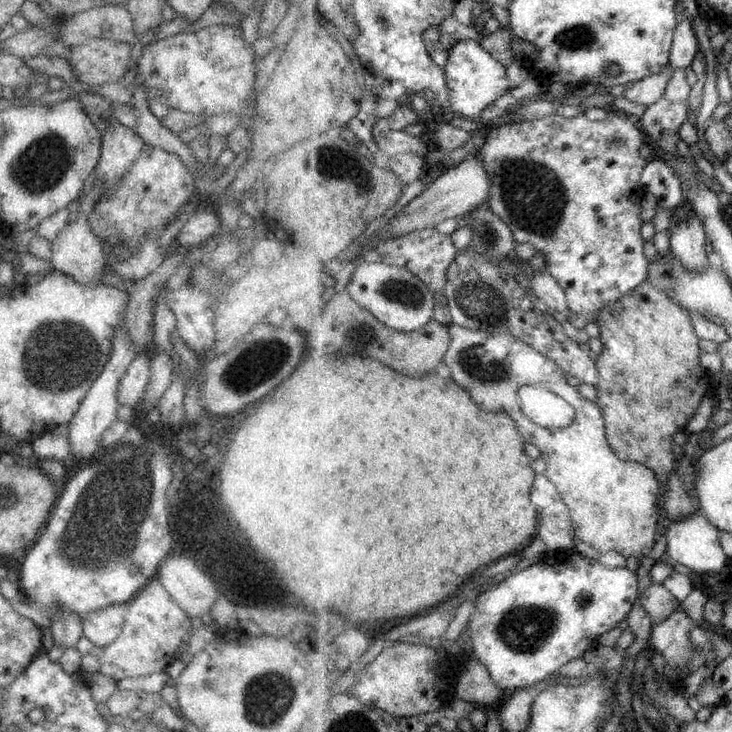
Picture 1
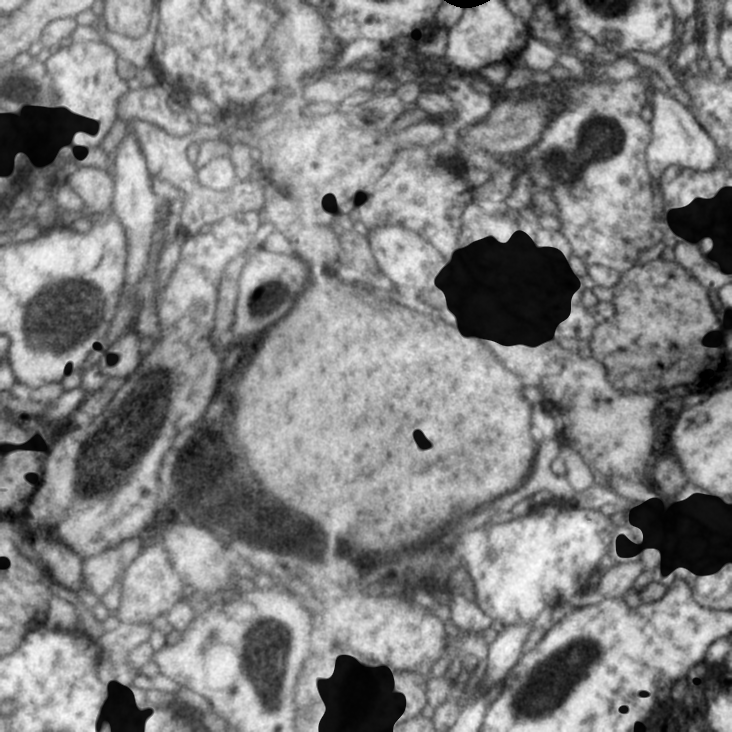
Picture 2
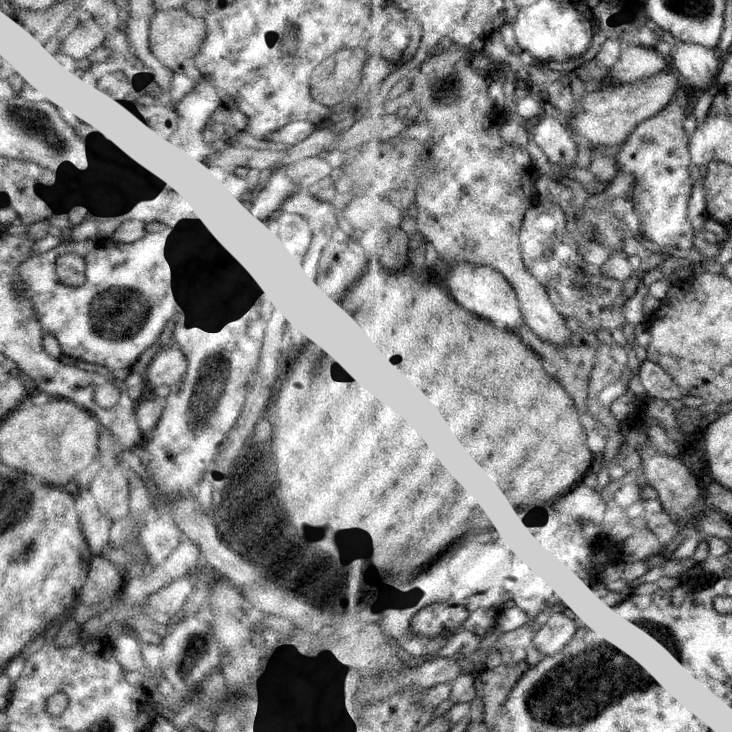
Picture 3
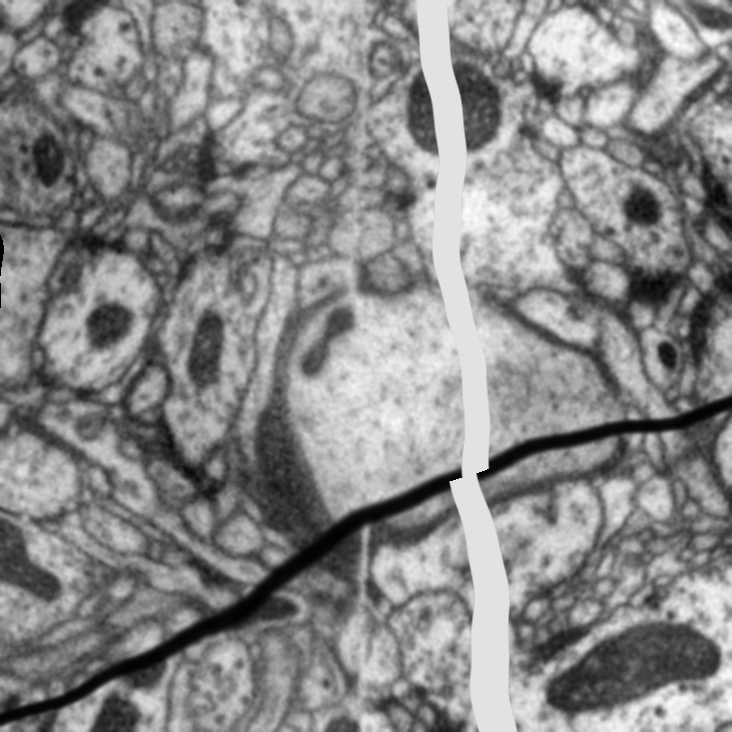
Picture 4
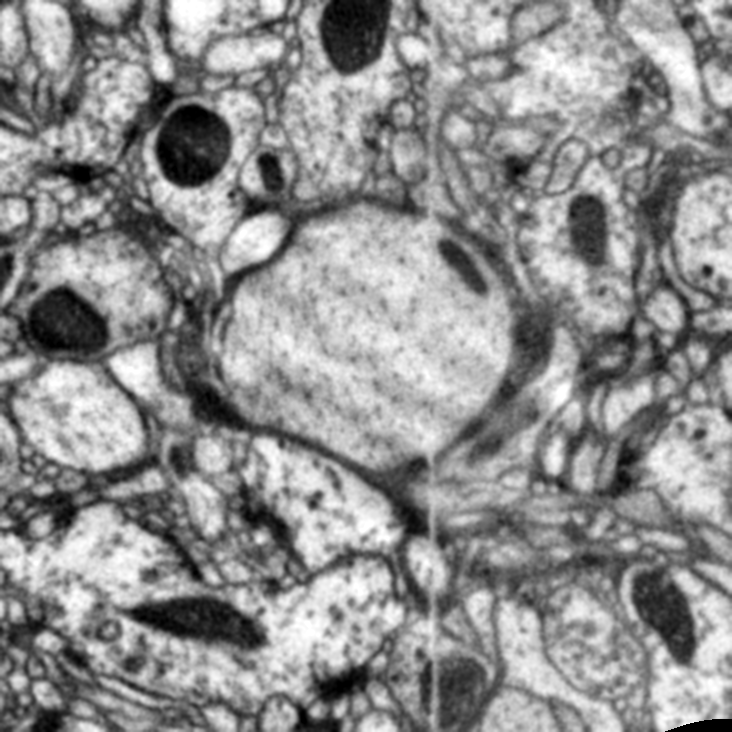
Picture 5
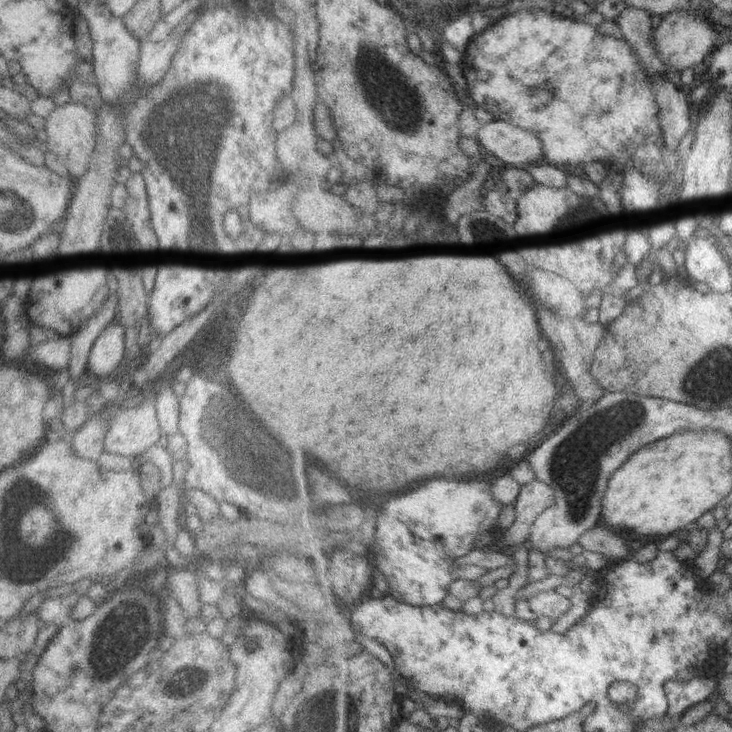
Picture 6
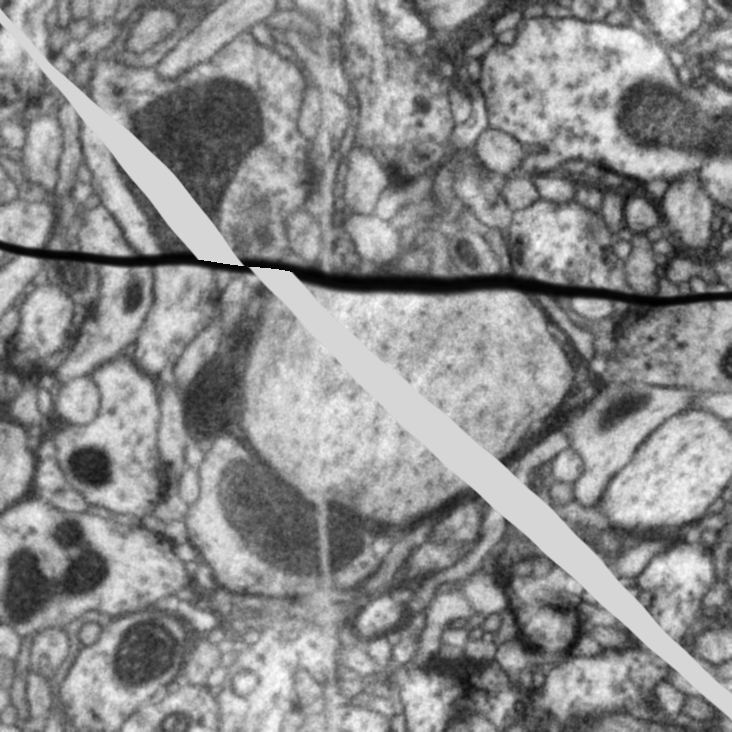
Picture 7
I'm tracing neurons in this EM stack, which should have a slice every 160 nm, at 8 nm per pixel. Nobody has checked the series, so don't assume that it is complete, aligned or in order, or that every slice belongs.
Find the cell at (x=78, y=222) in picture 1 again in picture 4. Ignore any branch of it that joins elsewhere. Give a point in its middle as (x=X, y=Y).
(x=107, y=168)

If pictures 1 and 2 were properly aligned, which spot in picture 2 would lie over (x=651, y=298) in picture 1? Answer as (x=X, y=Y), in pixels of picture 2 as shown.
(x=670, y=272)

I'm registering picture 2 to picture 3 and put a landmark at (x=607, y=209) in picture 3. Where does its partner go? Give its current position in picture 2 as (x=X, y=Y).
(x=558, y=205)

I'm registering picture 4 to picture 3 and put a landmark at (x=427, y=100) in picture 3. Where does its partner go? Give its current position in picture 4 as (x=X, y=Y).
(x=418, y=124)

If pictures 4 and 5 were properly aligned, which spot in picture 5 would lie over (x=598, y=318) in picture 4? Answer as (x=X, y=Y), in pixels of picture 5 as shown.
(x=252, y=236)

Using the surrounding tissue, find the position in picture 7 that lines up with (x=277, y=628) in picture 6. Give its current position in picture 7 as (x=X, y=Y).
(x=270, y=678)

